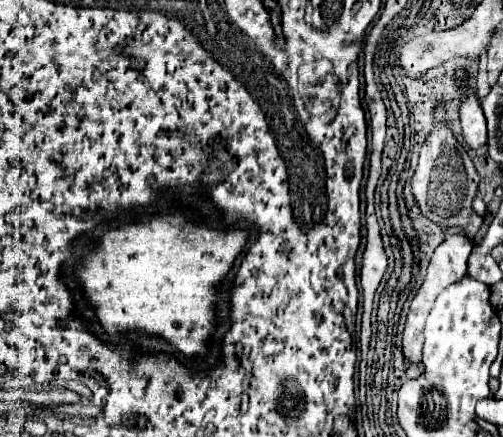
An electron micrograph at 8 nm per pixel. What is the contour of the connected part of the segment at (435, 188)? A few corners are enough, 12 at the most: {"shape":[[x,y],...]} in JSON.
{"shape":[[437,105],[411,179],[415,201],[473,239],[479,175]]}

